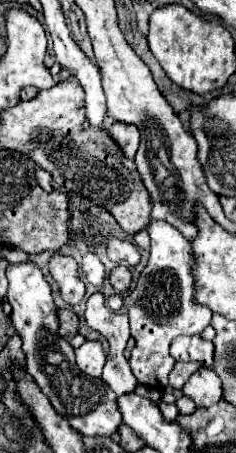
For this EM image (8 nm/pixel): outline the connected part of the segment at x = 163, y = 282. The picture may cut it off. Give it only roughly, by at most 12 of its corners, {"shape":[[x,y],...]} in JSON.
{"shape":[[151,220],[129,310],[133,376],[165,388],[169,344],[213,312],[195,302],[191,244]]}

